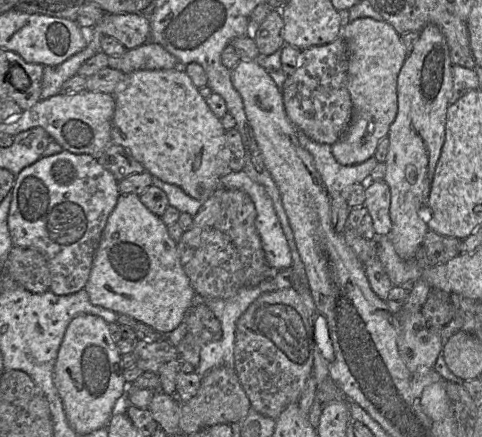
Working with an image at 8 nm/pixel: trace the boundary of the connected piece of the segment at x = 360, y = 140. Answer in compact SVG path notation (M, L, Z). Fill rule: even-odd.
M358 18L341 27L340 37L345 42L348 55L347 89L353 105L350 125L341 138L331 145L336 161L342 165L360 164L374 156L379 141L387 137L389 127L397 115L397 78L406 59L400 35L385 21Z

